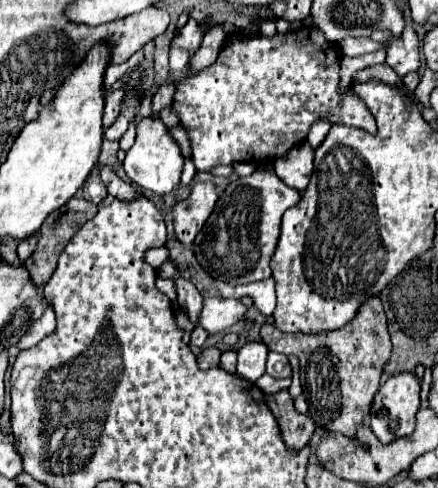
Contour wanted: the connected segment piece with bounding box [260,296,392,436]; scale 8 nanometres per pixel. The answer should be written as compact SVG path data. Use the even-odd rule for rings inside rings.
M378 296L366 300L344 328L320 332L316 336L308 334L284 334L274 324L264 324L262 342L274 350L292 354L300 360L300 382L304 388L304 398L310 404L310 418L330 430L342 432L344 436L354 436L356 426L364 422L370 412L372 398L378 392L382 370L390 358L392 344L386 328L384 308Z

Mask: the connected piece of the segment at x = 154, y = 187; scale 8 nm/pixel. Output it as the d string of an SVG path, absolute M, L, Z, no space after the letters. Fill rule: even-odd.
M148 116L148 118L142 118L138 122L136 140L134 140L132 148L128 150L126 160L122 164L124 164L124 170L126 170L128 178L136 186L148 188L156 194L166 194L166 192L172 192L180 184L184 158L180 154L180 148L176 144L176 140L168 134L168 126L160 118Z

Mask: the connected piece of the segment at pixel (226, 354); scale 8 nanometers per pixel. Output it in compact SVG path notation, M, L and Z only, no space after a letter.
M224 350L222 358L220 358L220 366L226 372L236 372L236 352L234 350Z

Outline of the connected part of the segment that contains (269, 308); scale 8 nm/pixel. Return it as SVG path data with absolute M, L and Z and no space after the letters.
M274 278L262 280L262 282L254 282L254 284L238 285L235 287L234 296L231 298L240 299L243 296L250 296L256 304L256 308L266 314L272 316L274 308L276 308L276 290L274 290L276 282Z

